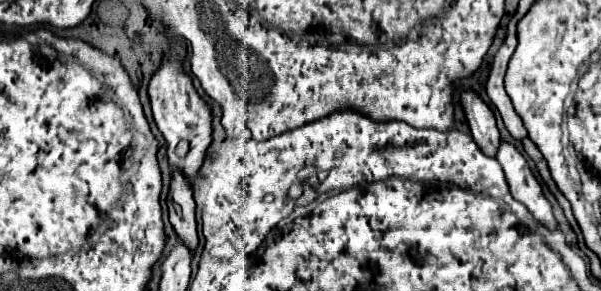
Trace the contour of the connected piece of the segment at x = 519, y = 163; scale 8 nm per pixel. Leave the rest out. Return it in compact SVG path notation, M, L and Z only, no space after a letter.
M501 141L499 151L497 151L497 161L501 163L505 171L511 195L519 203L523 203L535 215L535 219L539 219L541 223L547 223L547 227L555 227L557 221L553 219L551 205L543 197L539 181L531 173L525 157L511 143Z

